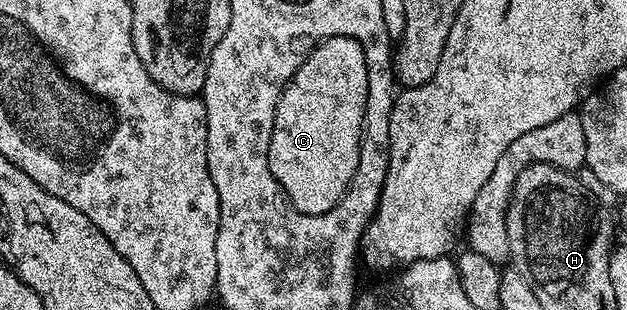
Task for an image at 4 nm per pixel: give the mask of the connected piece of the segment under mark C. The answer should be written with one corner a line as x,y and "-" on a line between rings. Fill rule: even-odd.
329,36
306,55
299,70
280,94
271,142
268,143
268,168
292,207
300,213
314,216
333,209
349,188
358,168
366,102
369,99
369,63
365,49
362,41
350,36
-
323,177
325,180
317,184
317,197
310,196
315,179

